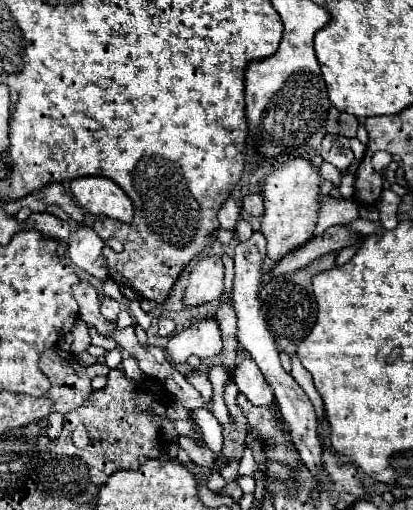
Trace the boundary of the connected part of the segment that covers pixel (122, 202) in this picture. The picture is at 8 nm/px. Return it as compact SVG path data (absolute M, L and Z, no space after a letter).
M78 177L70 183L70 191L80 207L94 215L132 223L134 207L130 197L108 177Z

